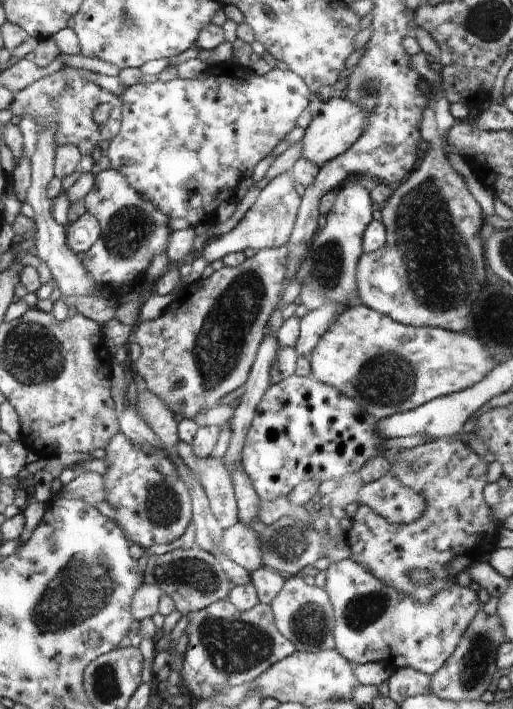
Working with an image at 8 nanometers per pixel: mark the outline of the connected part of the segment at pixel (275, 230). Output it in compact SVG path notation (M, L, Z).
M290 173L275 176L265 188L262 188L256 202L249 208L237 226L231 231L209 239L201 248L202 257L209 264L214 260L223 259L230 253L243 253L246 248L254 250L278 248L286 245L291 237L297 217L301 197L294 189L294 180Z

